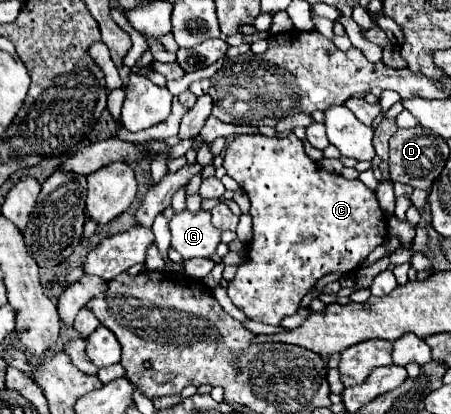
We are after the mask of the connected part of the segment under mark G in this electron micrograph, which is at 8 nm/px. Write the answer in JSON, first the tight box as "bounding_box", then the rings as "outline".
{"bounding_box":[170,209,220,259],"outline":[[[188,209],[174,213],[170,219],[170,247],[184,259],[210,257],[220,243],[220,229],[210,223],[208,211],[190,213]]]}

